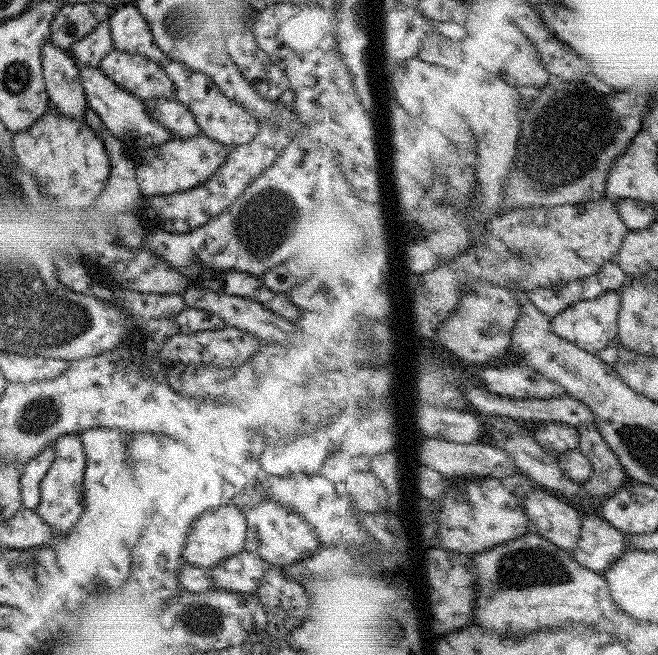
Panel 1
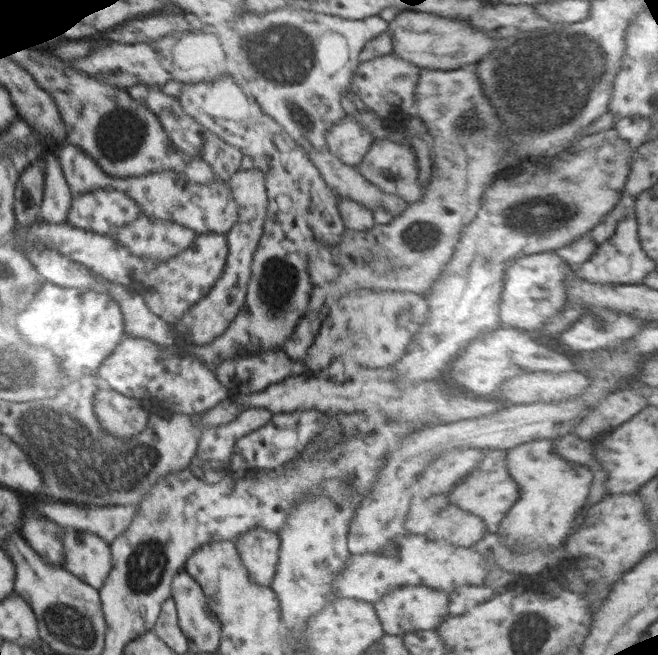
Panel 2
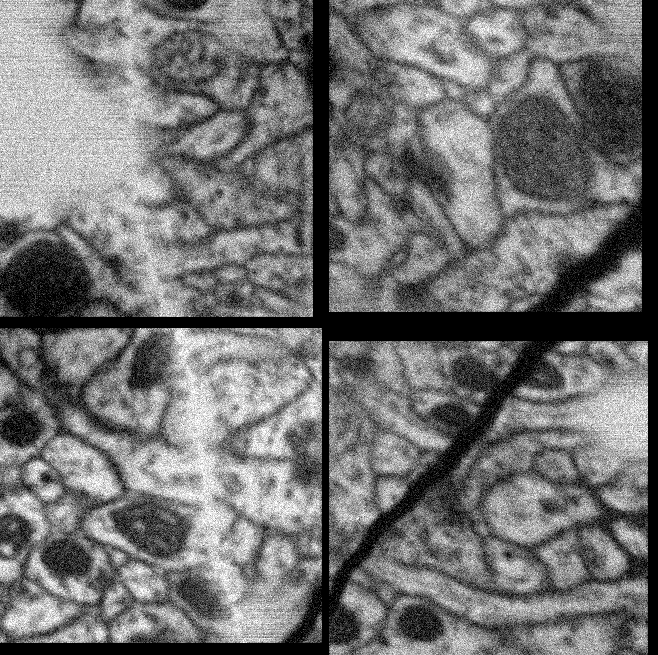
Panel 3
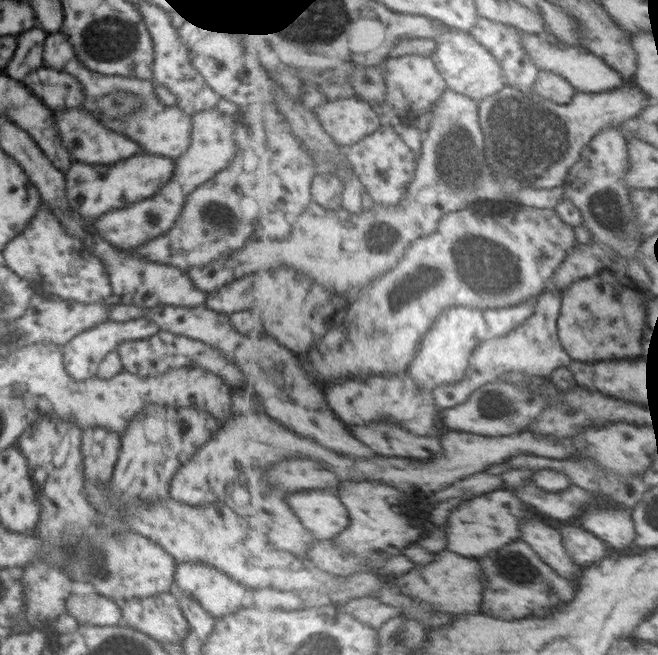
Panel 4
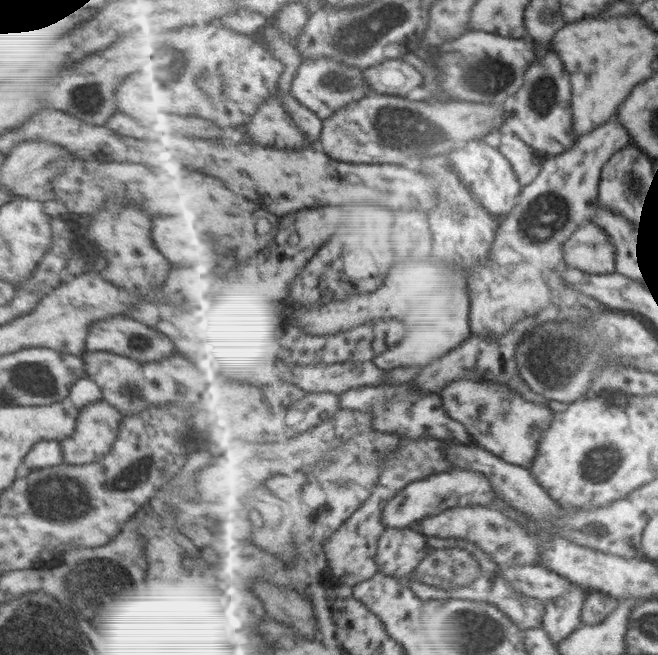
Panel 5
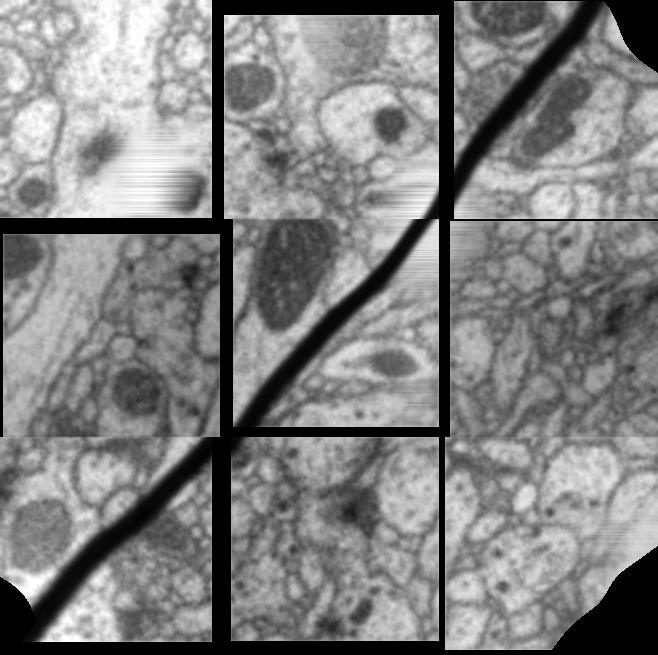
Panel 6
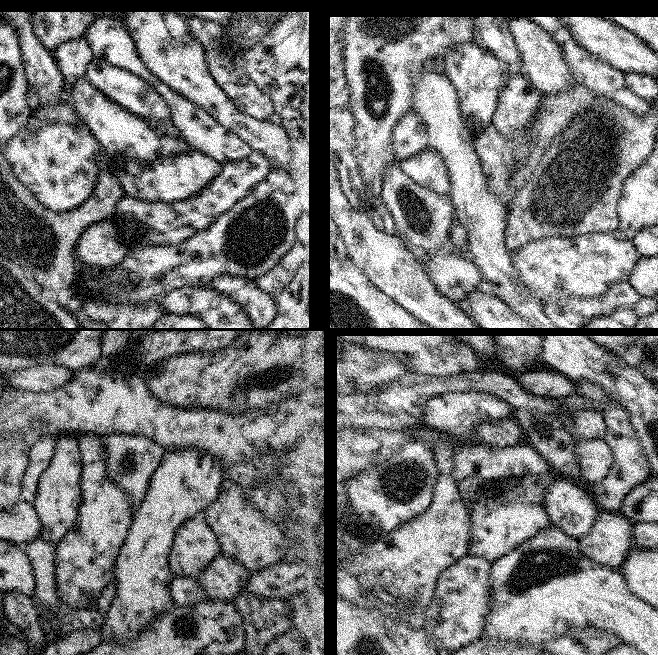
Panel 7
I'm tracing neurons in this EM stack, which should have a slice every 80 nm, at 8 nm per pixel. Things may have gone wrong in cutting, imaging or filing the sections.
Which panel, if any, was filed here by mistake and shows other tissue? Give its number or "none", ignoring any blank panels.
6

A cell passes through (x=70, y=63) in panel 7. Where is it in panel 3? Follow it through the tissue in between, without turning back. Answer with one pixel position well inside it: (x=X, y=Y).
(x=97, y=9)

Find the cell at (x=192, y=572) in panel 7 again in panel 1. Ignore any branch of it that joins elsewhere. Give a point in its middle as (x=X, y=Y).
(x=218, y=534)

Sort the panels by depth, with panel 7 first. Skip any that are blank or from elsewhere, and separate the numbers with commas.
7, 1, 2, 4, 5, 3

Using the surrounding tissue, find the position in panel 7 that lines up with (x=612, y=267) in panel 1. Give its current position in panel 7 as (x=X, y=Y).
(x=625, y=290)

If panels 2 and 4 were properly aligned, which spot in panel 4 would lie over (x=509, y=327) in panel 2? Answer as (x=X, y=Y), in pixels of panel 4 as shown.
(x=406, y=384)

